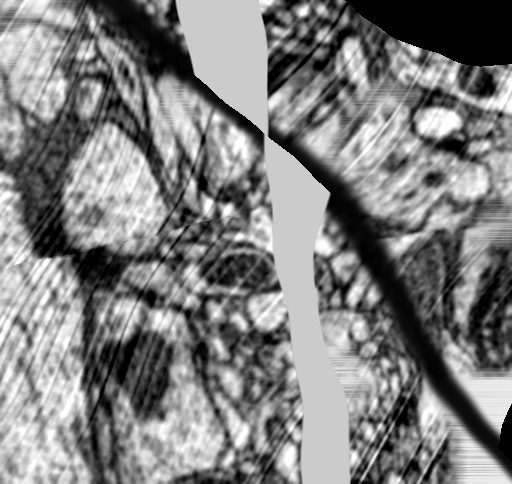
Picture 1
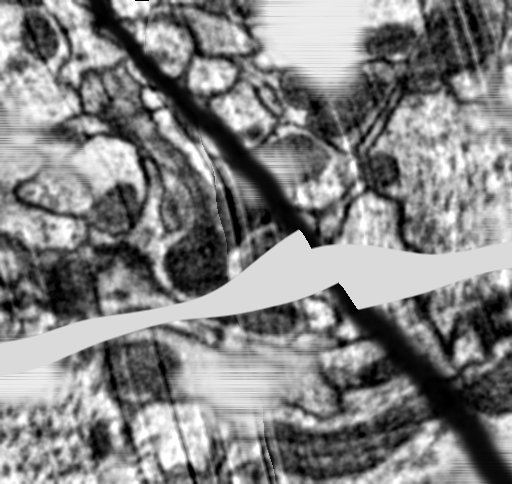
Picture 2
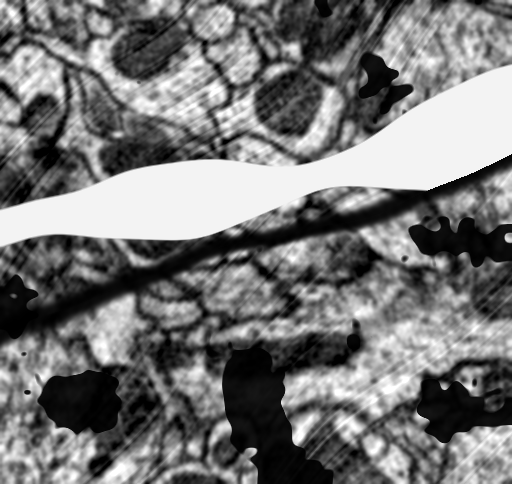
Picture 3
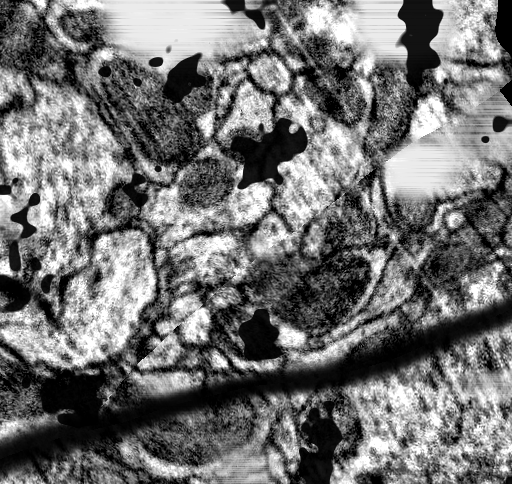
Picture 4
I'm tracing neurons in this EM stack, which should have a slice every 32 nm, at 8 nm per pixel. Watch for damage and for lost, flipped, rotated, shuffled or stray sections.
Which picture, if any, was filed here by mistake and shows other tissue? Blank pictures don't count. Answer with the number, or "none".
1

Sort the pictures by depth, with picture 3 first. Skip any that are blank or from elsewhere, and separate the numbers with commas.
3, 2, 4

